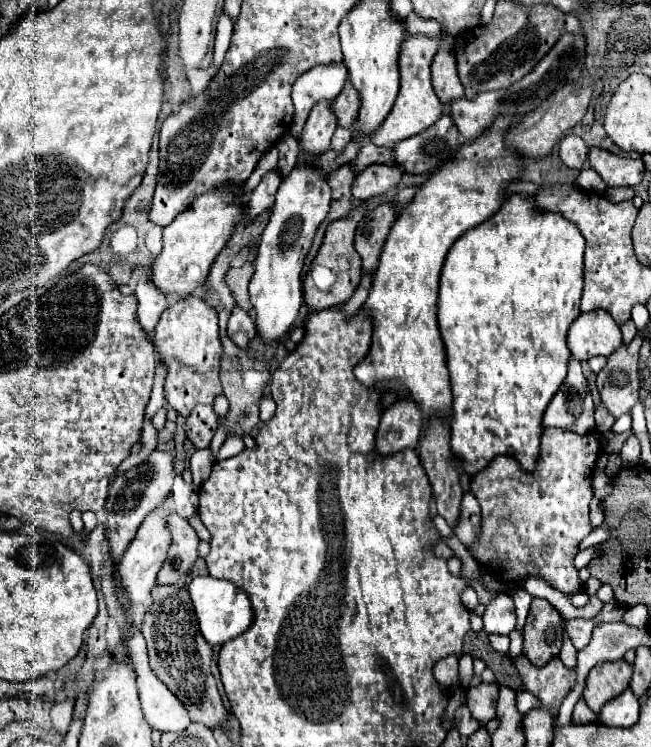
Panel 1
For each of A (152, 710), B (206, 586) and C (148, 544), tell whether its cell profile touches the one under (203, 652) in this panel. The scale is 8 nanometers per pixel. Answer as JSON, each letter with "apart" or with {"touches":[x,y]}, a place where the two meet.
{"A":{"touches":[162,681]},"B":{"touches":[197,619]},"C":{"touches":[149,607]}}

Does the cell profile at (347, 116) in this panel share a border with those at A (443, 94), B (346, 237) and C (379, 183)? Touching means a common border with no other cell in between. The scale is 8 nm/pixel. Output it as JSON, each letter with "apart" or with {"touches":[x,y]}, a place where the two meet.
{"A":"apart","B":"apart","C":"apart"}

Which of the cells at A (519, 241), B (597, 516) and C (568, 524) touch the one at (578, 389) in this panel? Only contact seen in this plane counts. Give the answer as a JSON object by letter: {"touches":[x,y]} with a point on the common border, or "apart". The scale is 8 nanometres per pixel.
{"A":{"touches":[555,393]},"B":"apart","C":{"touches":[569,429]}}

